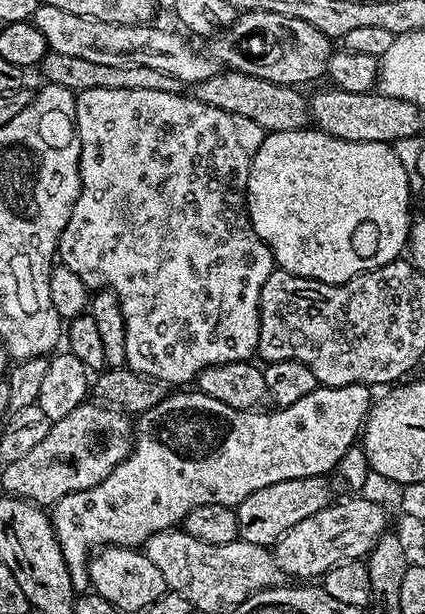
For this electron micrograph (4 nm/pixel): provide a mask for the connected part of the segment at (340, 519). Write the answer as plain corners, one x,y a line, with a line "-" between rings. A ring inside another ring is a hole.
351,496
348,502
332,501
321,512
313,512
301,524
293,524
289,532
280,536
273,547
277,564
284,575
295,580
315,580
325,575
334,566
343,562
366,559
377,540
388,529
387,514
375,502
363,496

